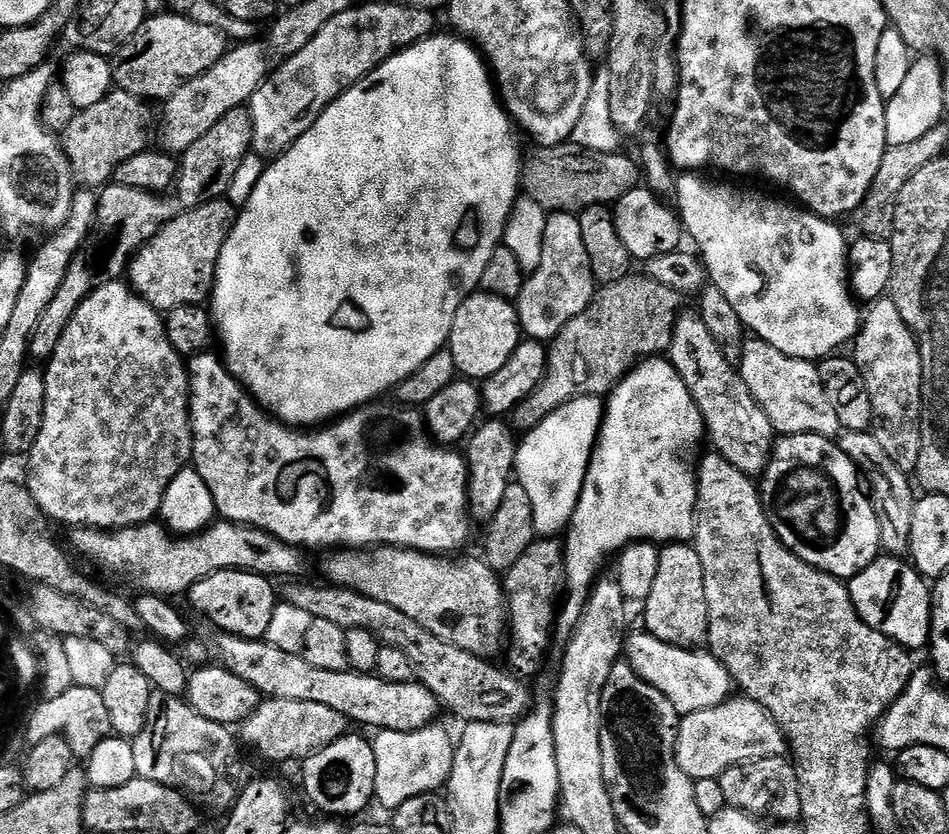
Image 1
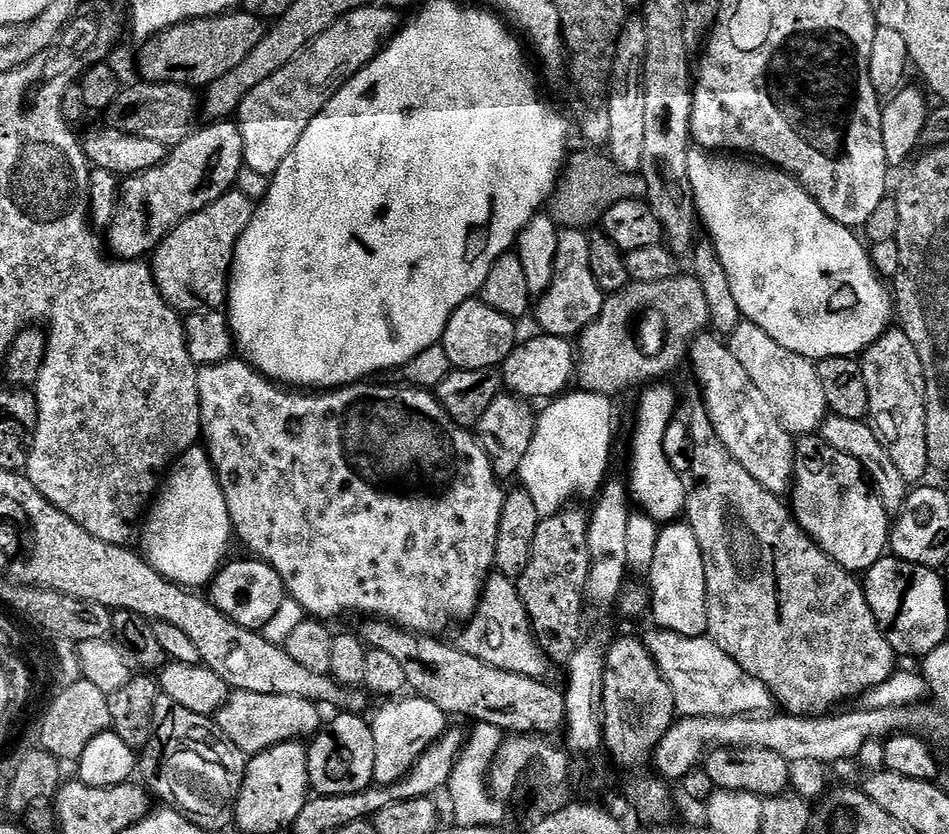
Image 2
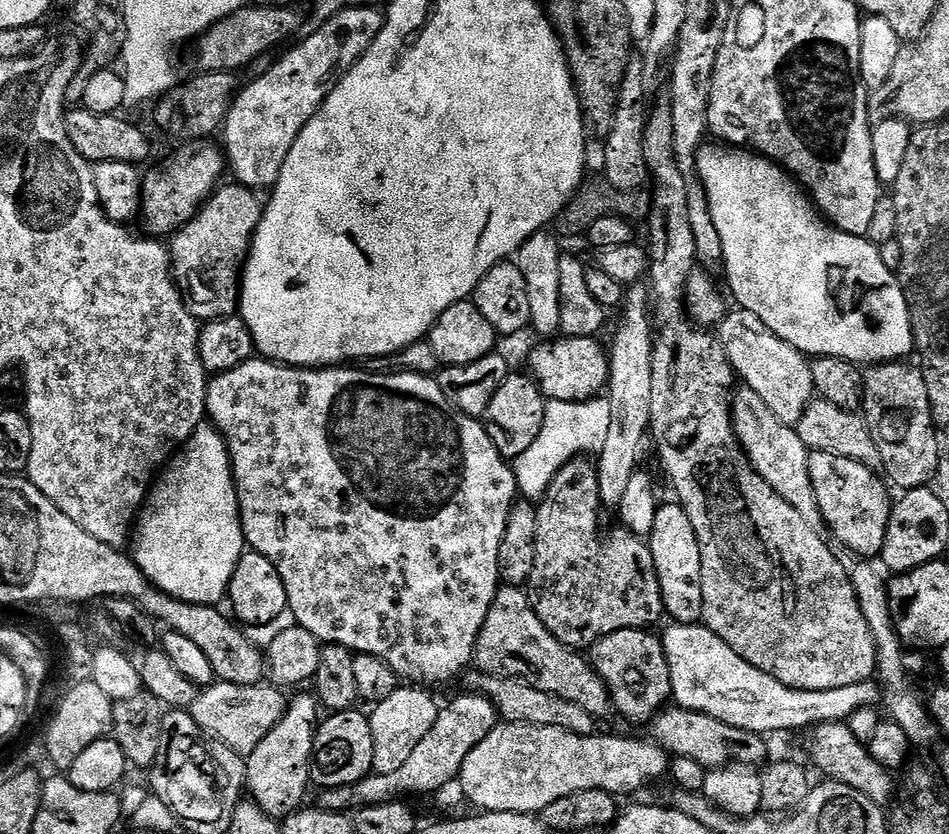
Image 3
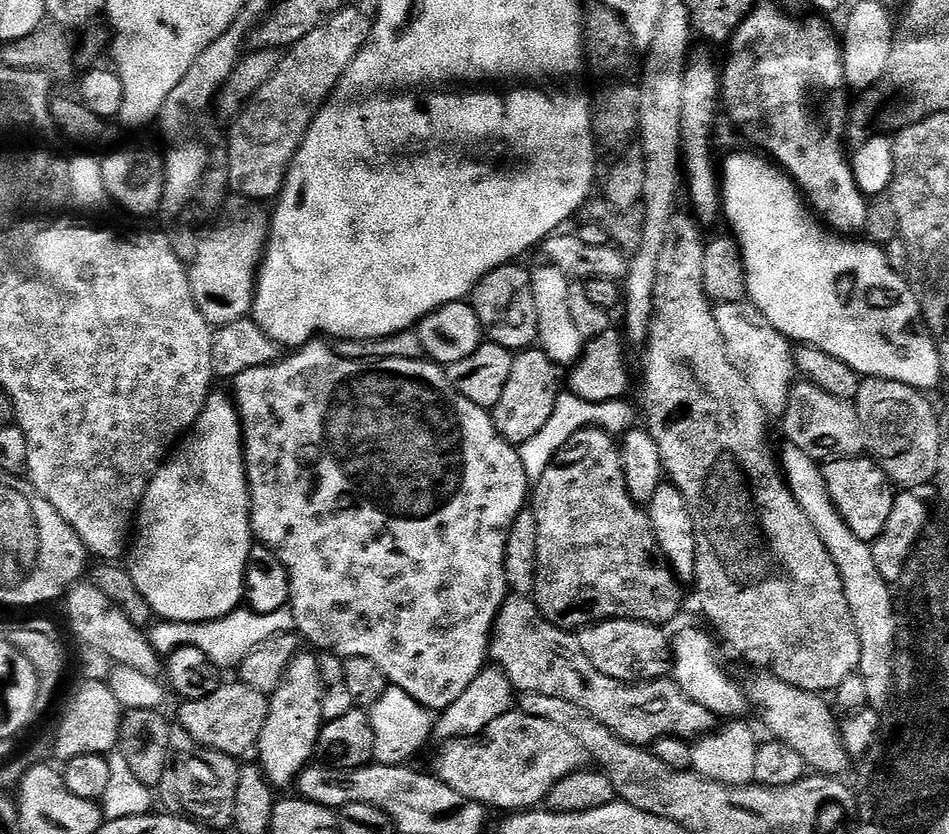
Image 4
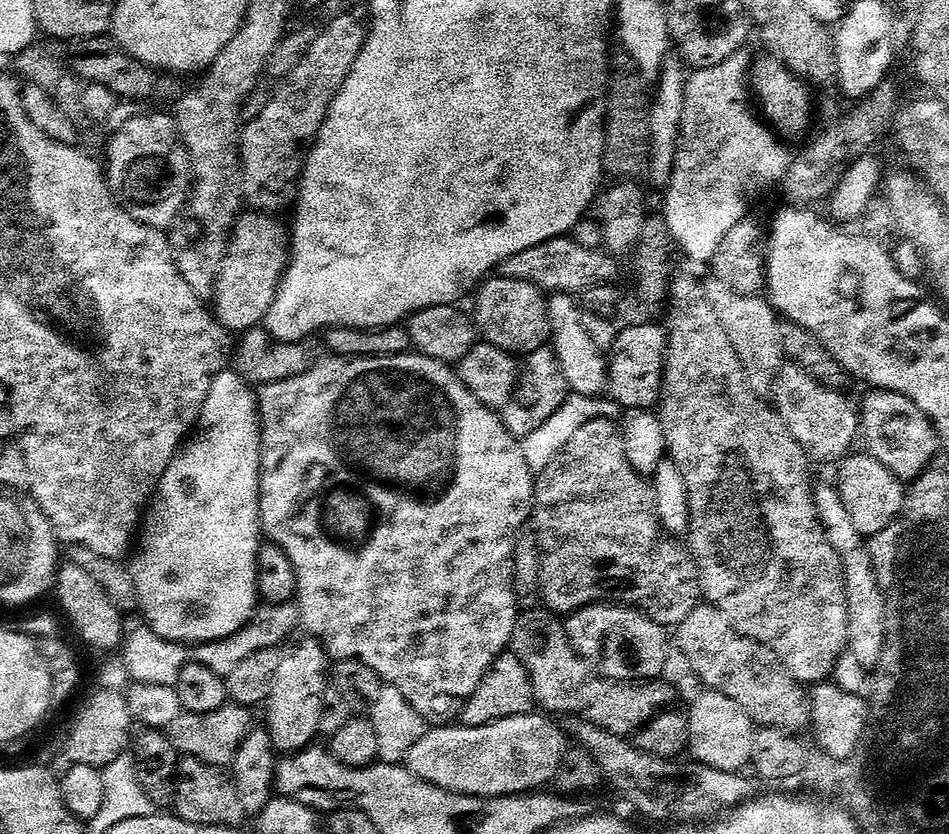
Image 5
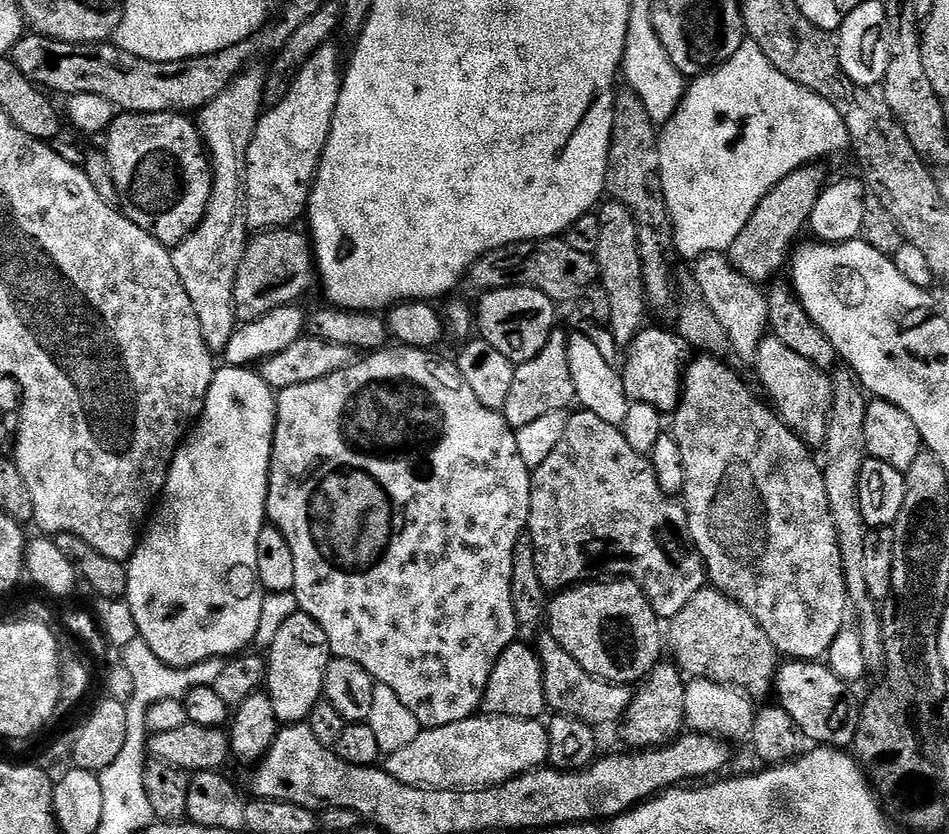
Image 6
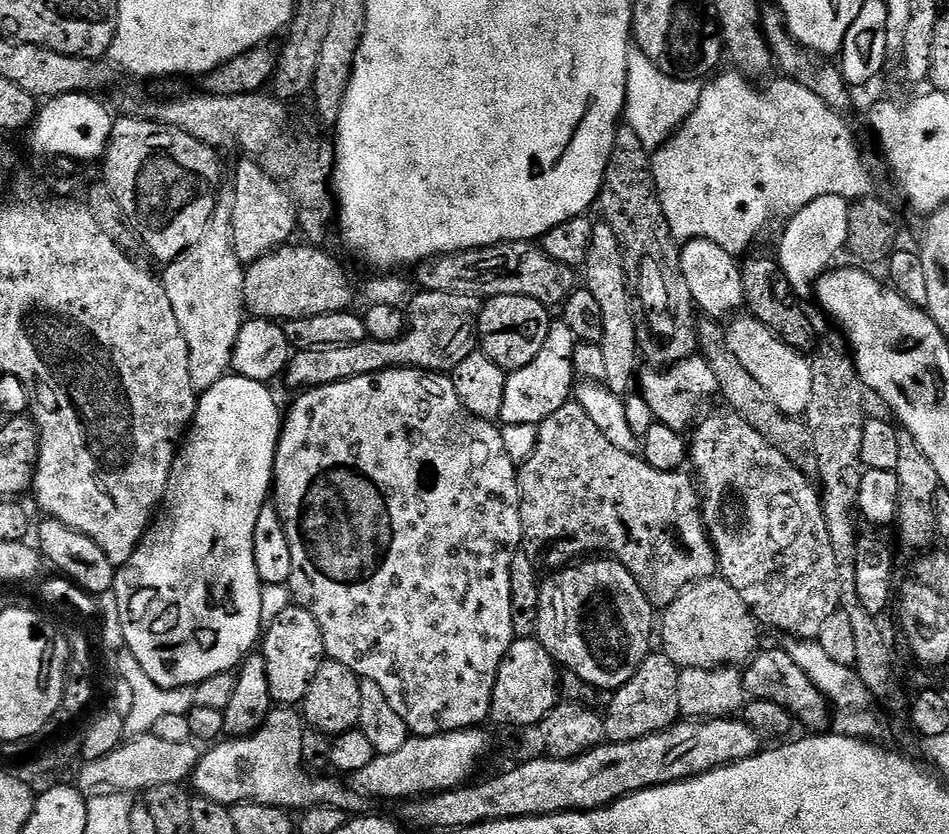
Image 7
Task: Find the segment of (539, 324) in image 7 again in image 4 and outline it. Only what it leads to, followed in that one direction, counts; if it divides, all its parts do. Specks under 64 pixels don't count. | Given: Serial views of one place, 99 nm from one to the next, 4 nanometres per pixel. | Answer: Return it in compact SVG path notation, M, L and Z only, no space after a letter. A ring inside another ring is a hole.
M513 262L490 270L490 274L478 282L470 297L485 337L491 343L509 350L523 350L537 343L538 310L534 306L532 273L522 265L523 263Z

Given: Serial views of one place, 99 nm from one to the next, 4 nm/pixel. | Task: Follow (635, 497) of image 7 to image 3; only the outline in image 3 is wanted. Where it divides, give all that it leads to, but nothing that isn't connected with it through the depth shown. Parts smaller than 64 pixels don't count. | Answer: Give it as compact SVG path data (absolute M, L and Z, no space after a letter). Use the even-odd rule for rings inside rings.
M577 458L562 468L550 484L536 509L538 538L534 554L534 574L530 574L526 591L532 608L542 618L542 626L568 648L591 649L606 634L631 628L655 629L656 623L665 619L662 586L654 566L654 554L641 537L623 526L616 526L609 536L604 536L600 525L600 487L596 465L591 459Z

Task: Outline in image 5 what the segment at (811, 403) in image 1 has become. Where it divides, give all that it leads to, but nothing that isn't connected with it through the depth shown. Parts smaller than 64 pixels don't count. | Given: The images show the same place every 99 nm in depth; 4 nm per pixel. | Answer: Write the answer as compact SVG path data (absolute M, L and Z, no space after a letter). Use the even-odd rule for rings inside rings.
M720 290L720 293L714 296L714 303L718 322L722 322L726 338L730 338L730 346L734 346L734 354L738 354L746 370L750 386L756 391L757 396L767 397L786 360L780 337L781 317L763 295L743 296L737 292Z

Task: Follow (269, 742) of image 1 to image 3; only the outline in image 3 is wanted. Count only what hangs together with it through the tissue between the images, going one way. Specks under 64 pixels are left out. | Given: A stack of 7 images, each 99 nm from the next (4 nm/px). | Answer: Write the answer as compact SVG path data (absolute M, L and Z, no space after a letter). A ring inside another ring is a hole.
M213 682L197 695L190 711L201 732L213 740L220 740L230 746L230 750L246 758L256 749L258 742L262 742L262 738L266 738L266 734L278 726L288 708L288 702L289 697L281 689L264 682L254 686Z

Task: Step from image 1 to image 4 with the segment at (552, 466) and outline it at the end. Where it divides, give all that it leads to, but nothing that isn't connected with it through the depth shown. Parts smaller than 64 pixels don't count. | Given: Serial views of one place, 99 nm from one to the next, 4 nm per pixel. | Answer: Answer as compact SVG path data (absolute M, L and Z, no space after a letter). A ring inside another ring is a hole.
M561 394L556 397L554 414L550 414L550 422L530 438L530 442L519 445L518 451L522 458L522 466L526 466L526 478L530 482L538 481L542 474L552 464L554 457L564 449L564 444L574 438L584 428L600 428L603 432L609 432L613 438L629 431L633 427L632 408L627 399L611 400L610 402L586 402L582 398L571 394Z

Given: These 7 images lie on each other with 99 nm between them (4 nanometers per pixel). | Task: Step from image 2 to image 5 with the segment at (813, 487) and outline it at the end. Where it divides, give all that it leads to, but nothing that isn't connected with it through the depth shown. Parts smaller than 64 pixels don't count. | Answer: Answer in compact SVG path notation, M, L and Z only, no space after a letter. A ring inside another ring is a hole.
M849 454L839 461L838 487L842 502L846 506L846 514L850 514L850 519L854 521L854 526L861 536L867 538L878 534L878 530L886 530L886 526L901 519L906 499L906 484L889 468L882 466L878 458L867 454L856 455Z

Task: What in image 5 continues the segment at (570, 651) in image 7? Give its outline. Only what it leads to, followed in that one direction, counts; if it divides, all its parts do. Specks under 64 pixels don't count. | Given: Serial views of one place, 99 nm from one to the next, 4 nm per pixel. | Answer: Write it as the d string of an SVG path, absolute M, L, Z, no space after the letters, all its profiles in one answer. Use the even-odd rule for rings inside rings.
M615 602L591 604L571 613L563 621L563 626L568 641L572 643L572 649L588 663L589 669L595 675L604 676L607 680L621 682L659 680L665 675L664 667L668 664L668 640L670 644L669 633L663 624L656 624L638 608L630 608Z

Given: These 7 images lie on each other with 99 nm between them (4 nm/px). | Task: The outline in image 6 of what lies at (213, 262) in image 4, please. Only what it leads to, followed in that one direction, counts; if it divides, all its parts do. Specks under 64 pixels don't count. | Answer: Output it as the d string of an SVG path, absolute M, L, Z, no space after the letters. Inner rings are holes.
M295 227L269 228L255 233L256 236L244 245L242 262L238 266L238 274L234 282L234 310L236 319L240 324L249 324L266 314L270 314L279 308L296 306L301 303L300 299L307 294L318 280L316 262L312 251L312 241L307 235L295 232Z

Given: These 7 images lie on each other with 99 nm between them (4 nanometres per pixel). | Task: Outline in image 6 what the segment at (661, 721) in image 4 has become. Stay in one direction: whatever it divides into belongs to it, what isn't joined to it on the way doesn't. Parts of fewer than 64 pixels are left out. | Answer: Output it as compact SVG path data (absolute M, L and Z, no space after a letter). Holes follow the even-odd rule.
M544 634L540 641L535 641L536 655L540 657L540 665L544 671L544 693L548 699L548 708L562 716L573 716L585 720L587 724L615 725L626 714L634 695L633 689L627 684L611 684L609 680L599 680L591 676L550 634Z

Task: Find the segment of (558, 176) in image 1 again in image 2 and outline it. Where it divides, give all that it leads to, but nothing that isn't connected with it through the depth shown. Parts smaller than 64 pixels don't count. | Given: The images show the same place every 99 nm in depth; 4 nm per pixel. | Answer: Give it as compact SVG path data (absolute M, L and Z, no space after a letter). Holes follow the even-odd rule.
M580 152L575 156L576 153L567 161L552 192L552 199L546 205L547 215L551 216L561 229L591 229L603 221L610 206L618 206L618 202L623 200L644 200L647 197L643 175L623 172L611 156L595 156L592 152Z

